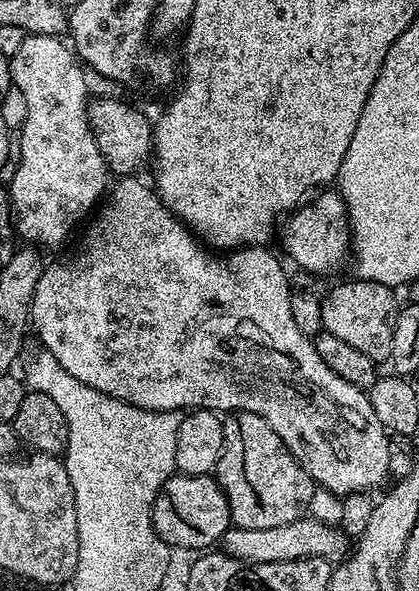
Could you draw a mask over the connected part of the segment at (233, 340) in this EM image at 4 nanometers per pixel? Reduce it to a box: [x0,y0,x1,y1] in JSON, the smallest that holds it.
[29,176,391,496]

